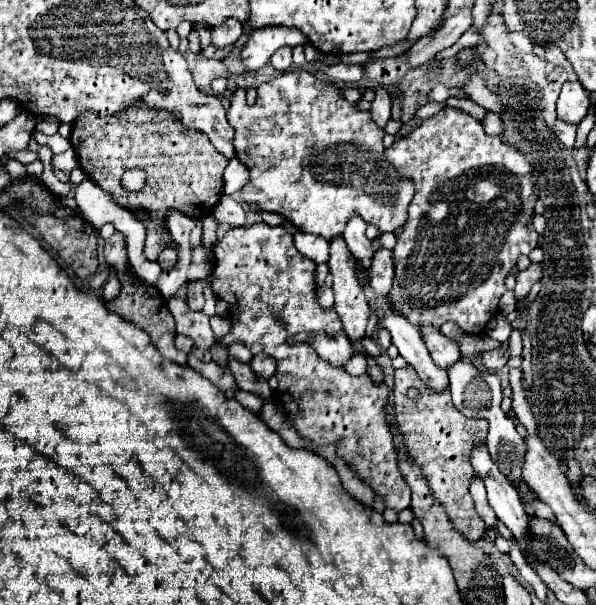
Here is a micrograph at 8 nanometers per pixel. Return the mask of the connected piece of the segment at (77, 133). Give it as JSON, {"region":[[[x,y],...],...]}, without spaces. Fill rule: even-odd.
{"region":[[[139,104],[129,106],[119,116],[97,118],[91,112],[83,112],[73,122],[69,140],[77,152],[79,166],[89,180],[109,192],[119,206],[127,210],[145,210],[155,218],[155,224],[147,230],[145,256],[149,260],[157,260],[169,240],[163,224],[167,208],[203,218],[213,210],[223,194],[223,170],[229,160],[215,150],[207,134],[199,130],[185,130],[167,112],[155,112]],[[133,168],[141,168],[147,174],[145,186],[139,192],[129,192],[121,184],[121,176]]]}

